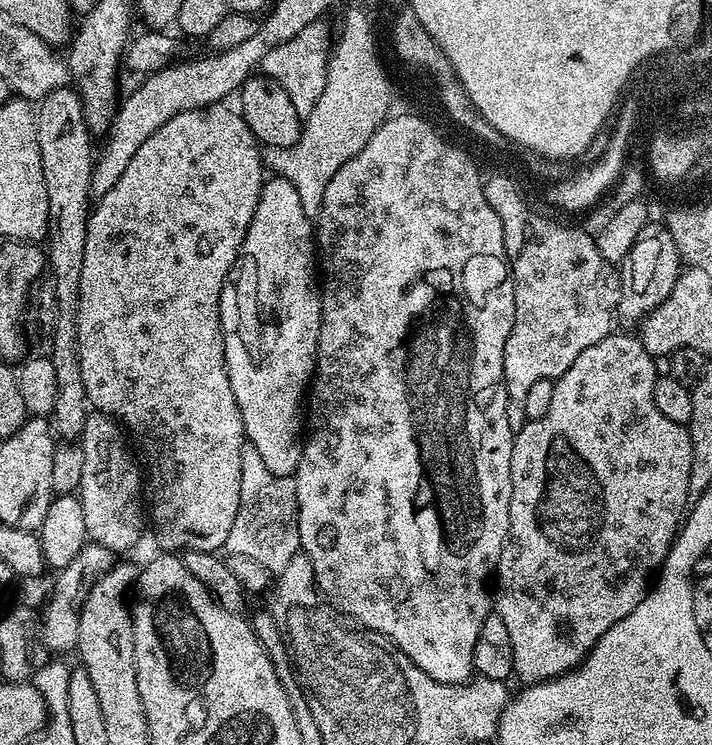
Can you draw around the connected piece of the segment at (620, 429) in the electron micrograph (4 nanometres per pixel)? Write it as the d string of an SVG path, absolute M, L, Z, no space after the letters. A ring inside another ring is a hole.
M609 334L602 338L602 342L582 350L582 354L574 358L570 370L566 370L566 374L555 380L554 394L550 397L550 406L546 409L546 414L542 414L542 418L537 420L527 421L512 437L510 530L494 573L494 612L502 618L502 623L510 634L510 650L514 654L512 671L515 679L520 679L519 683L524 686L540 684L543 680L553 680L555 676L571 672L583 664L598 638L602 638L602 634L606 634L606 630L610 630L614 622L622 622L626 614L634 612L635 607L646 595L654 573L667 558L672 541L682 527L686 509L690 504L688 487L692 465L692 439L687 427L678 422L670 422L670 418L665 418L662 410L654 406L657 361L648 353L643 342L635 335L616 335Z

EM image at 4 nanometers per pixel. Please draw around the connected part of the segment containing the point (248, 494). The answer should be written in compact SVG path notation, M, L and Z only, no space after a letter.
M245 443L242 450L238 514L234 518L234 526L230 526L230 538L226 538L224 548L230 550L232 556L246 554L246 558L255 558L274 574L279 574L301 551L295 479L273 474L262 462L258 450L249 443Z

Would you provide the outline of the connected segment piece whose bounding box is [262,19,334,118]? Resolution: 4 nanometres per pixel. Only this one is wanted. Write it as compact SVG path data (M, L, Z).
M323 19L315 20L310 26L306 26L306 30L302 30L302 34L290 38L290 42L282 42L277 48L269 48L262 63L263 75L274 78L278 82L278 86L282 86L282 90L286 90L286 94L290 94L290 102L294 102L294 110L301 118L308 117L314 110L314 106L318 102L318 98L322 98L322 90L326 86L328 57L334 40L330 32L328 36L328 28L324 23Z

